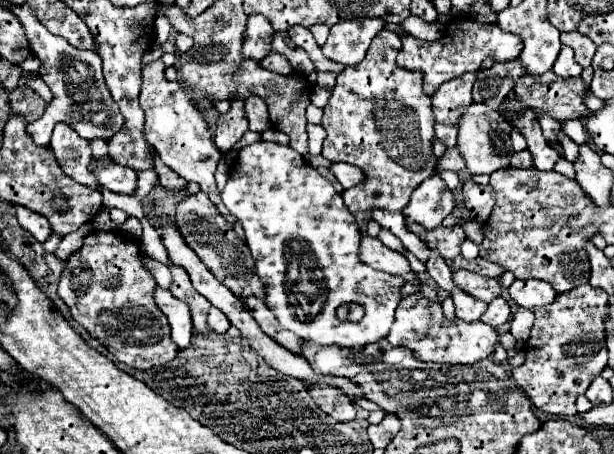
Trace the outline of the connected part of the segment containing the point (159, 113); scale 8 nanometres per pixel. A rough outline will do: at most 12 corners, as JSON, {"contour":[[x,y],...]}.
{"contour":[[160,59],[142,69],[146,141],[162,163],[226,211],[196,101],[164,79]]}

